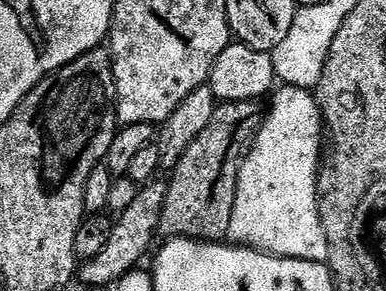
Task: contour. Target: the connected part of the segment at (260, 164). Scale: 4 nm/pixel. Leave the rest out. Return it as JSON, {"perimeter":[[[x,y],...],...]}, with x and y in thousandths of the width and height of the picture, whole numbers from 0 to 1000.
{"perimeter":[[[749,292],[725,302],[710,333],[702,392],[674,436],[619,581],[619,612],[604,625],[609,687],[598,694],[598,763],[588,814],[632,849],[718,883],[775,883],[785,897],[837,904],[852,876],[852,835],[842,821],[842,780],[826,735],[826,570],[842,526],[837,385],[826,375],[819,323],[803,306]]]}

